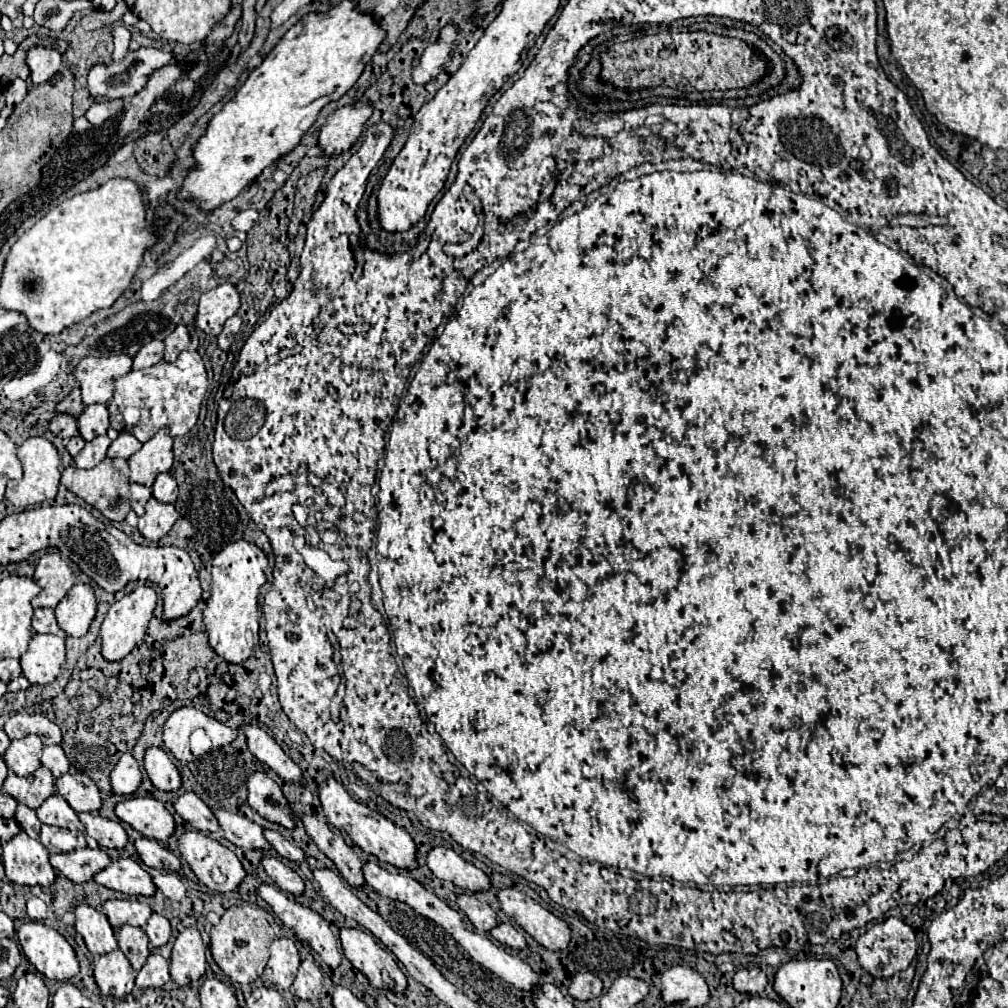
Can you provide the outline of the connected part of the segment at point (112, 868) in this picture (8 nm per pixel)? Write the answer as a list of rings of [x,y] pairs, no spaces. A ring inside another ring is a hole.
[[[120,857],[112,861],[106,869],[94,875],[94,881],[98,885],[104,885],[108,889],[114,889],[126,895],[150,897],[156,891],[152,877],[130,857]]]

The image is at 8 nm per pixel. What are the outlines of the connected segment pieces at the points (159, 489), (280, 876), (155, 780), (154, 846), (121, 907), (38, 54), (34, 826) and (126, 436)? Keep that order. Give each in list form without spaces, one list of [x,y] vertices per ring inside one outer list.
[[[160,473],[156,477],[156,483],[152,485],[152,495],[160,503],[174,503],[178,497],[178,483],[170,473]]]
[[[262,857],[262,869],[266,871],[266,875],[284,891],[292,893],[292,895],[300,895],[304,891],[304,883],[302,879],[290,869],[286,867],[280,859],[276,857]]]
[[[148,747],[144,755],[144,769],[152,785],[160,791],[176,791],[180,787],[180,775],[176,765],[160,747]]]
[[[140,837],[134,841],[134,847],[140,855],[140,859],[144,861],[146,867],[152,869],[166,869],[166,871],[178,871],[180,869],[180,859],[176,859],[168,849],[164,849],[160,843]]]
[[[106,901],[100,905],[100,911],[108,917],[112,927],[120,927],[124,923],[134,927],[144,927],[152,915],[148,903],[142,901]]]
[[[36,45],[36,47],[28,49],[26,65],[30,69],[32,83],[38,85],[40,81],[48,81],[62,69],[62,55],[52,47]]]
[[[18,805],[18,809],[16,809],[16,821],[20,823],[20,827],[22,827],[30,837],[38,839],[38,835],[40,835],[40,825],[42,825],[42,823],[38,821],[34,809],[30,809],[30,807],[26,807],[26,805]]]
[[[120,433],[118,435],[118,439],[114,439],[112,441],[112,445],[110,445],[110,451],[112,451],[112,455],[114,457],[122,457],[122,459],[128,459],[128,457],[132,457],[138,449],[142,447],[142,443],[134,437],[134,435],[130,435],[130,433]]]

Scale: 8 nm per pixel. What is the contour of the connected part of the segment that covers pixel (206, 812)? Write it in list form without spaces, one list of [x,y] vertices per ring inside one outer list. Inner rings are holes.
[[[196,793],[178,795],[178,799],[174,801],[174,809],[186,823],[190,823],[192,827],[196,827],[200,831],[214,833],[220,829],[212,809]]]

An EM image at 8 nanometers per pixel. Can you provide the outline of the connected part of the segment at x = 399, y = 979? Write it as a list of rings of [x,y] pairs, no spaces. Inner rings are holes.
[[[340,929],[340,943],[344,949],[344,955],[350,959],[350,963],[360,969],[372,983],[372,987],[382,989],[382,971],[388,971],[388,975],[394,979],[394,991],[400,993],[406,989],[406,977],[400,971],[396,959],[378,947],[376,939],[370,933],[364,933],[360,929]]]

